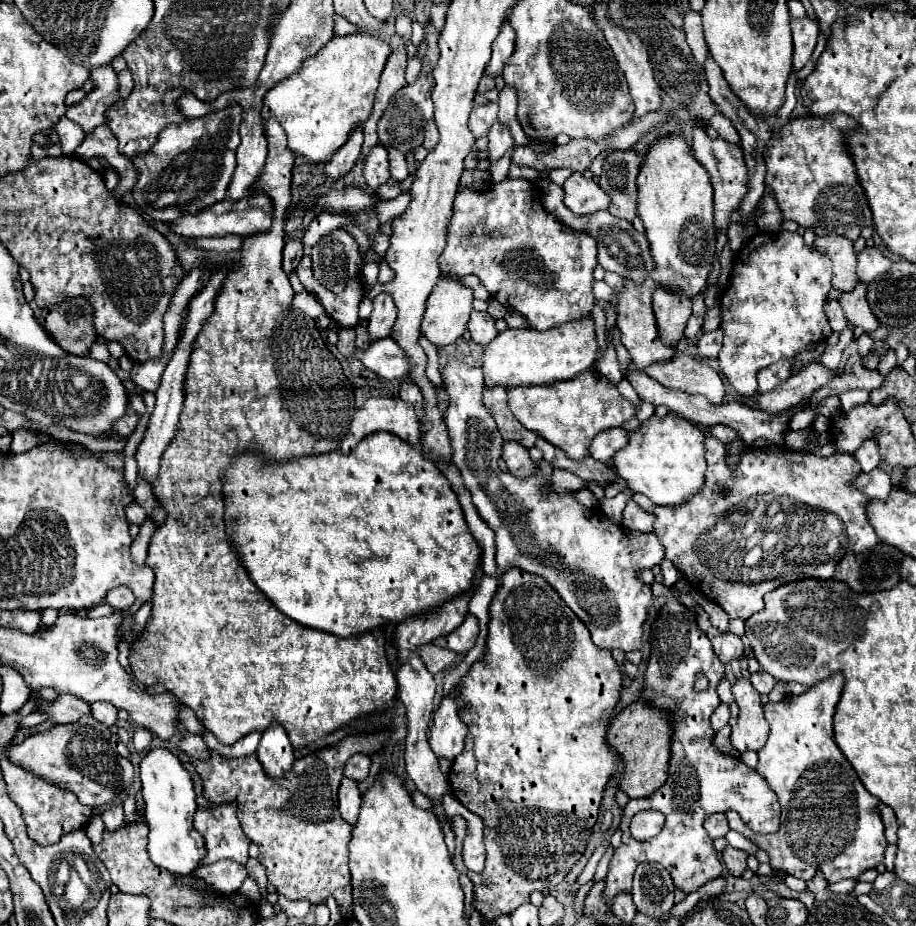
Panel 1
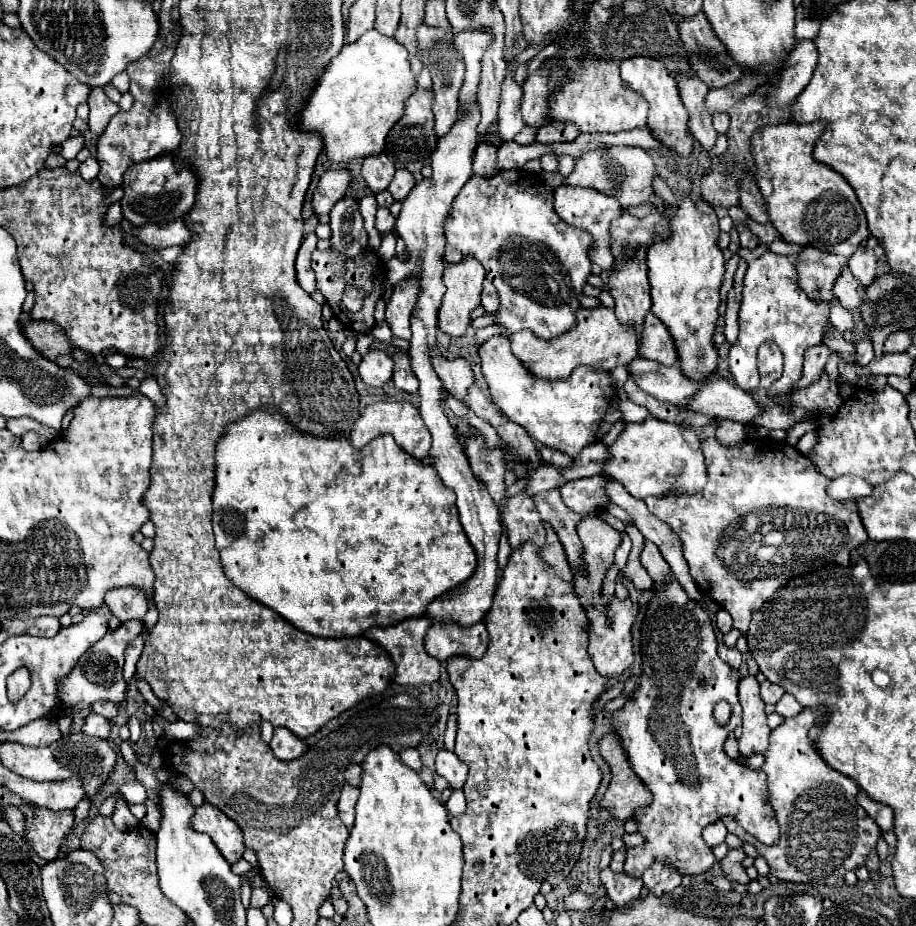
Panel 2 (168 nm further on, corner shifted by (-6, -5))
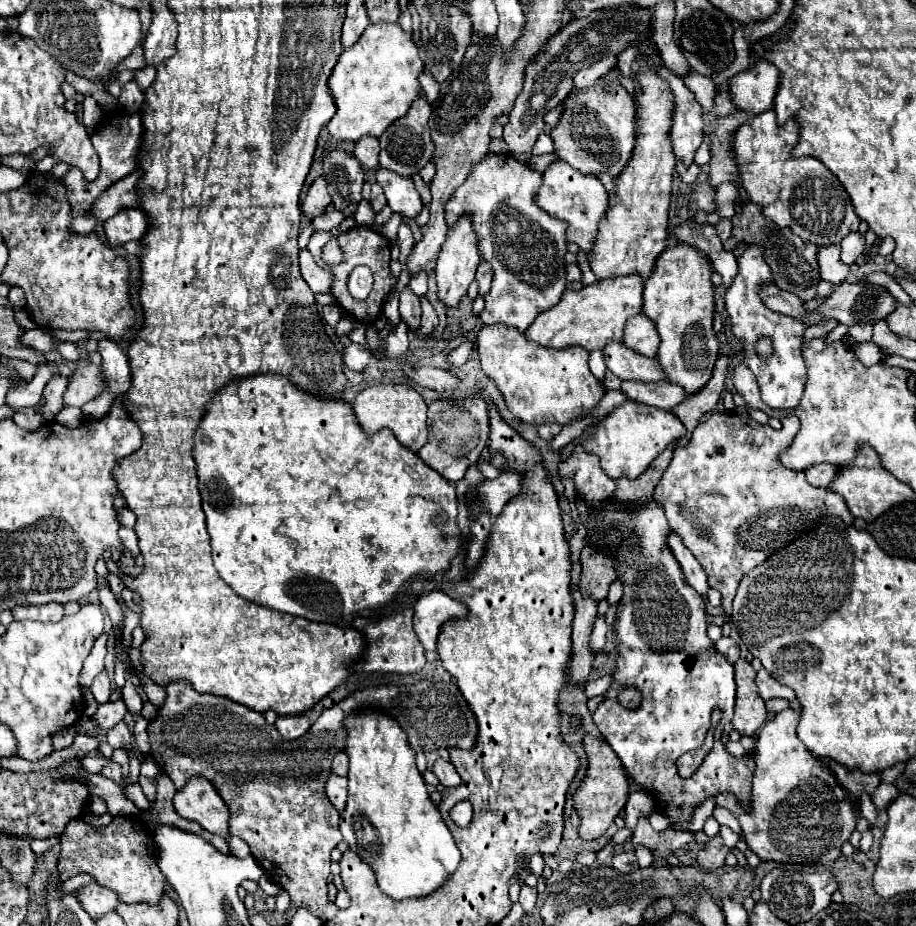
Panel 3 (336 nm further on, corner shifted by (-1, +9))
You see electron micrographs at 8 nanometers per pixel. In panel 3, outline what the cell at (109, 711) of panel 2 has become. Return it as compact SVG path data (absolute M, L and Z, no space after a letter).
M102 671L100 675L96 675L90 691L92 691L92 695L94 695L94 699L98 703L106 703L108 701L108 697L110 697L110 679L108 679L106 671Z

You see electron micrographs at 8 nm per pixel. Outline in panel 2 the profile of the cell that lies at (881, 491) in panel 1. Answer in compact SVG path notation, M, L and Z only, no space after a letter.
M847 475L847 477L839 477L835 481L829 483L827 487L827 495L835 501L845 501L845 499L859 499L865 495L873 493L873 485L863 483L863 479L855 477L855 475Z

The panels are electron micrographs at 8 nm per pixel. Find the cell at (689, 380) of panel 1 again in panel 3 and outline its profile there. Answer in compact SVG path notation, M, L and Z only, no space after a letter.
M614 341L614 343L606 345L606 349L602 349L602 353L606 357L608 369L614 375L622 373L622 375L616 375L622 381L628 381L628 379L630 381L644 381L644 383L666 381L666 373L662 371L662 367L656 359L634 353L622 341Z

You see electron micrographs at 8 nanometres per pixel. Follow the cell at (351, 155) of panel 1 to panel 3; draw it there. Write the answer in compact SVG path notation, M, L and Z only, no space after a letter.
M316 177L314 183L310 185L308 193L306 193L306 199L302 203L302 211L310 219L314 219L314 217L322 215L328 205L330 205L330 193L326 189L326 179L324 177Z

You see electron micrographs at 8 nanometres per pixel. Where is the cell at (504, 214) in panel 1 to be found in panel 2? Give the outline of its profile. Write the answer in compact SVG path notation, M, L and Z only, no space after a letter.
M511 169L499 171L493 177L473 175L465 183L451 207L451 219L447 219L445 261L459 263L467 257L467 253L471 253L483 265L485 277L495 285L501 301L495 315L495 325L501 327L501 335L511 337L515 331L527 329L535 337L551 339L575 325L579 295L587 283L587 277L591 275L591 259L587 251L589 245L591 235L587 235L587 231L563 223L553 211L553 191L545 185L541 175Z

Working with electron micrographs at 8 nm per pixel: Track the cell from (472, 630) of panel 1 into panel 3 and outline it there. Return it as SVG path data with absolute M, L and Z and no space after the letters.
M430 591L418 597L414 605L414 631L426 651L436 651L436 639L446 621L466 619L468 607L446 595L444 591Z

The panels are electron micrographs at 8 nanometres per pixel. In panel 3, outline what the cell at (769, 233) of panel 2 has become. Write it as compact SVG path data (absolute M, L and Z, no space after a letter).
M746 203L742 207L742 213L736 215L732 219L732 223L734 223L734 229L732 229L732 237L728 241L730 249L734 249L734 245L738 245L738 241L764 245L766 263L770 265L770 269L774 273L776 287L782 291L794 293L802 301L810 301L816 297L816 291L812 291L812 287L816 287L820 283L820 271L818 271L818 247L814 243L802 241L790 229L776 227L772 221L768 221L762 215L762 209L756 203Z

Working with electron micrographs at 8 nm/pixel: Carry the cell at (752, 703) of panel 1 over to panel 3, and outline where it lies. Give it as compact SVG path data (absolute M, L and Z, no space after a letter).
M738 659L734 663L736 669L736 711L732 725L740 735L754 735L766 723L766 707L764 699L758 695L758 687L754 683L756 671L746 659Z

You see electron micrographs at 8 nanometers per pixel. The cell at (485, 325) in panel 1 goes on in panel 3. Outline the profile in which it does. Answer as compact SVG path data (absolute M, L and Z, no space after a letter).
M482 325L476 333L476 351L480 357L482 371L486 373L486 377L490 377L496 383L496 387L504 395L504 403L510 409L510 413L524 423L570 425L572 421L578 421L578 419L586 417L588 413L592 413L596 403L604 397L602 383L588 369L590 353L582 347L560 349L560 351L558 349L542 349L540 345L526 341L524 333L518 333L516 329L506 329L504 325Z

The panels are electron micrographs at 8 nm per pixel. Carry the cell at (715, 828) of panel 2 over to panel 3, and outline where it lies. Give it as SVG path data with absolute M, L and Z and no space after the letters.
M646 817L638 821L638 827L632 835L634 847L646 847L652 853L654 857L652 867L670 867L668 857L674 855L680 847L684 847L690 841L696 841L694 831L678 831L678 829L654 831Z

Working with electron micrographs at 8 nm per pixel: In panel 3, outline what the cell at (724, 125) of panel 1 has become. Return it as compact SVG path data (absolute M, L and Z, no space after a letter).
M694 73L694 77L686 77L684 83L690 91L694 91L696 101L702 105L702 111L710 113L714 109L714 97L718 95L716 83L710 77L702 77L698 73Z

